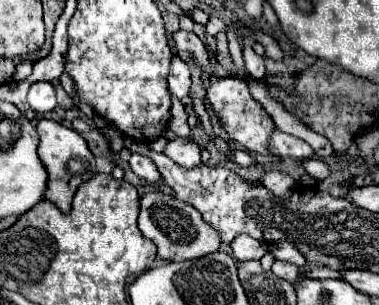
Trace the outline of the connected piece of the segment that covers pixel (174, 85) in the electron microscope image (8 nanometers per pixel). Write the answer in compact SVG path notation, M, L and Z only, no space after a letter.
M178 56L172 58L170 72L168 72L168 78L166 80L168 80L170 92L176 98L184 98L184 96L190 94L190 68Z

